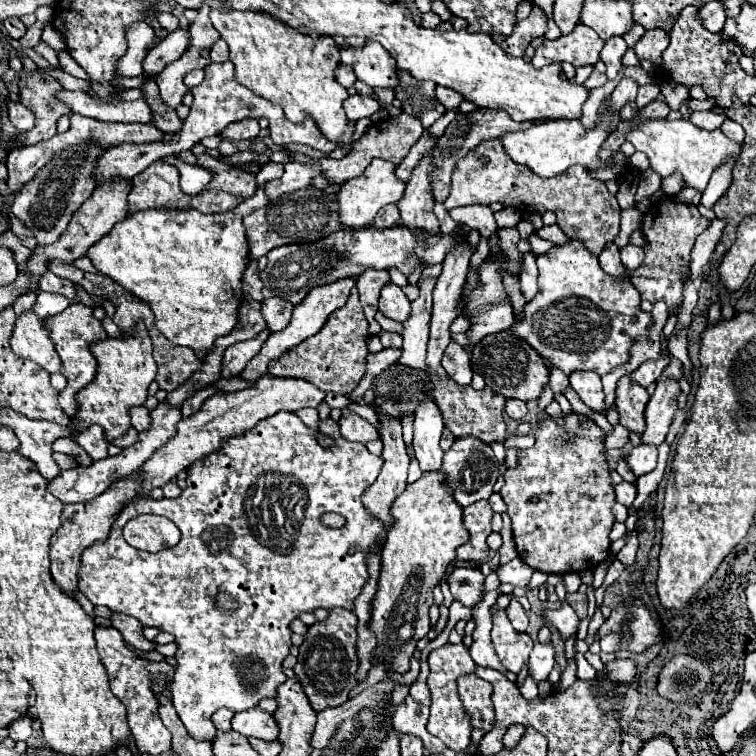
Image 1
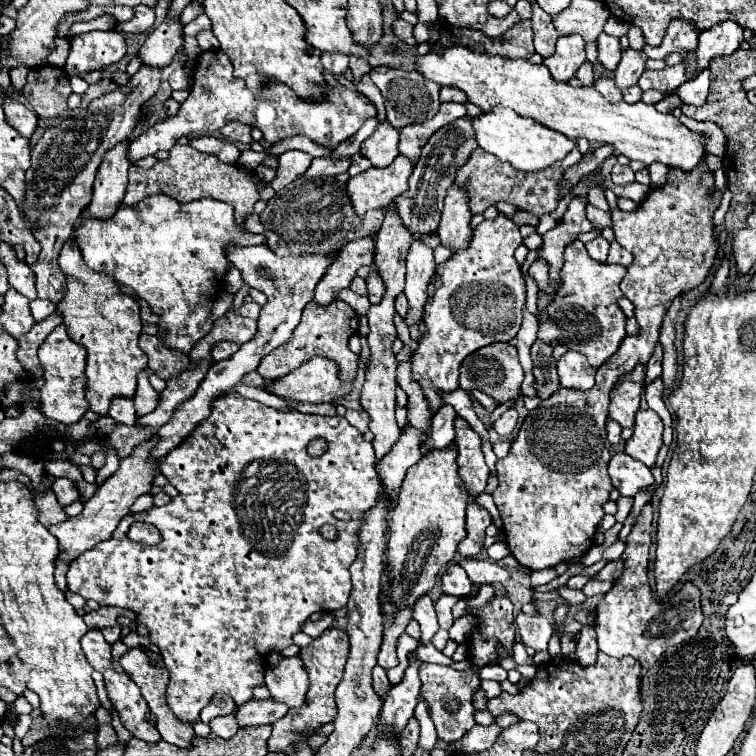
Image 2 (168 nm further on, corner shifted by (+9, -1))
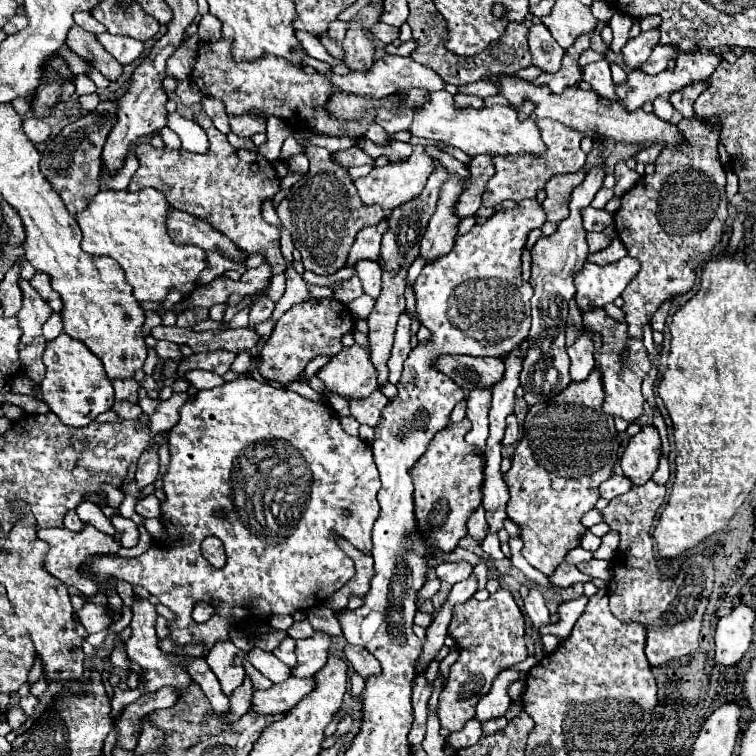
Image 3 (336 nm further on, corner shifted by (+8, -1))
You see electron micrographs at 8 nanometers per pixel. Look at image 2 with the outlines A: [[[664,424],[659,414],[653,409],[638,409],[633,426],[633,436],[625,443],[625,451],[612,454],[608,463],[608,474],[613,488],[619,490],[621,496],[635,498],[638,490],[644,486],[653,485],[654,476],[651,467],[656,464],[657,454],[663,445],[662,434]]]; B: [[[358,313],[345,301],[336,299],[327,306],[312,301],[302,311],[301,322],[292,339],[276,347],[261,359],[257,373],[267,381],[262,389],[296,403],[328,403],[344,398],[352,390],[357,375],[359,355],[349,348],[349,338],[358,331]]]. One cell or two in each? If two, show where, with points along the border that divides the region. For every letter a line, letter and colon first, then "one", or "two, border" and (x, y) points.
A: two, border (623, 452), (627, 452), (650, 468)
B: two, border (272, 380), (313, 356), (323, 356), (336, 365), (337, 376), (341, 380), (351, 382)

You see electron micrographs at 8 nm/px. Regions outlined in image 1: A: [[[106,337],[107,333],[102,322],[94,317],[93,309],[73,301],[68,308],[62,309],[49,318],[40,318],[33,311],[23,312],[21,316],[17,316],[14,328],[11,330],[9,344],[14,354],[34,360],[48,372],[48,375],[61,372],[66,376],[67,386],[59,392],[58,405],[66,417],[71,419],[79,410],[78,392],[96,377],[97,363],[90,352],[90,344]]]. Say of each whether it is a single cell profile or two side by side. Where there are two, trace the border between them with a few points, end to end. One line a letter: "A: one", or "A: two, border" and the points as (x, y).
A: two, border (45, 319), (44, 325), (50, 331), (51, 342), (60, 360), (61, 371)

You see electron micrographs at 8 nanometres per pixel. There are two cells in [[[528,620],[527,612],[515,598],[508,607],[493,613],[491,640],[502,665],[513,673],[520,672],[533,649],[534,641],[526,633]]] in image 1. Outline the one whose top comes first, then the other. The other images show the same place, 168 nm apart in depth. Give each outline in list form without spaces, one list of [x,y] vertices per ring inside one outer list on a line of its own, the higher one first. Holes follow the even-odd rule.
[[[515,598],[510,600],[508,607],[504,609],[504,612],[507,614],[511,625],[515,627],[518,633],[528,632],[528,616],[527,612],[524,611],[524,608],[520,605],[520,602]]]
[[[504,609],[494,611],[491,640],[496,655],[510,672],[518,673],[529,661],[534,641],[527,633],[518,633],[511,625]]]

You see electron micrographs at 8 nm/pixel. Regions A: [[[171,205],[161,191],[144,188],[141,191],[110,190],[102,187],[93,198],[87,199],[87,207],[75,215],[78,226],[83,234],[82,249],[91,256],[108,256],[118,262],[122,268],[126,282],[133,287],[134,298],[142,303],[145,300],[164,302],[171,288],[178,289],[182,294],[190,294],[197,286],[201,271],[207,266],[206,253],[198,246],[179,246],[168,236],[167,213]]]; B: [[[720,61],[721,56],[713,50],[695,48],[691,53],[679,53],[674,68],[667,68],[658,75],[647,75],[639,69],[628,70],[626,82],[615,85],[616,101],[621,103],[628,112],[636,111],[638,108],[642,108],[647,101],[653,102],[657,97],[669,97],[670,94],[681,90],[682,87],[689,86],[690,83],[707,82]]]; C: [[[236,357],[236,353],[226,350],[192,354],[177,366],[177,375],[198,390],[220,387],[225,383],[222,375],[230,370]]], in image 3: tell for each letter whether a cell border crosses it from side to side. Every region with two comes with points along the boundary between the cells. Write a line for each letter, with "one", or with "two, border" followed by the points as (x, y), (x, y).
A: one
B: one
C: two, border (221, 376), (210, 370), (193, 368), (184, 375), (185, 378)

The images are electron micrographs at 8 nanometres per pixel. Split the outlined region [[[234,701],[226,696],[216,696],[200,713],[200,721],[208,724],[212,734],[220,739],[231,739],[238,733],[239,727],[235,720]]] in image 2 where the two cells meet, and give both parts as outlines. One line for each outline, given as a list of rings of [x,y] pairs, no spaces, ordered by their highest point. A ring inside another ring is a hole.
[[[216,696],[209,705],[206,705],[206,707],[202,709],[200,721],[208,724],[211,722],[211,719],[233,714],[236,708],[237,707],[231,698],[226,696]]]
[[[235,712],[224,717],[211,719],[208,727],[211,729],[212,734],[217,735],[220,739],[226,740],[231,739],[231,737],[235,736],[239,731],[237,720],[235,720]]]

